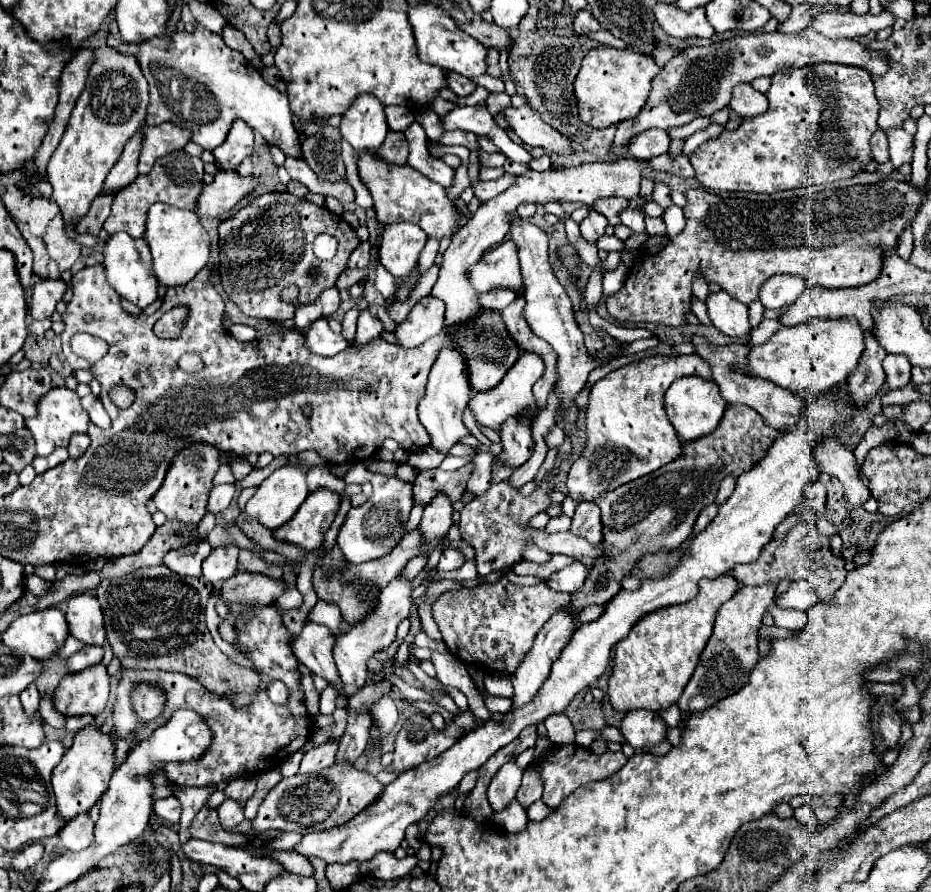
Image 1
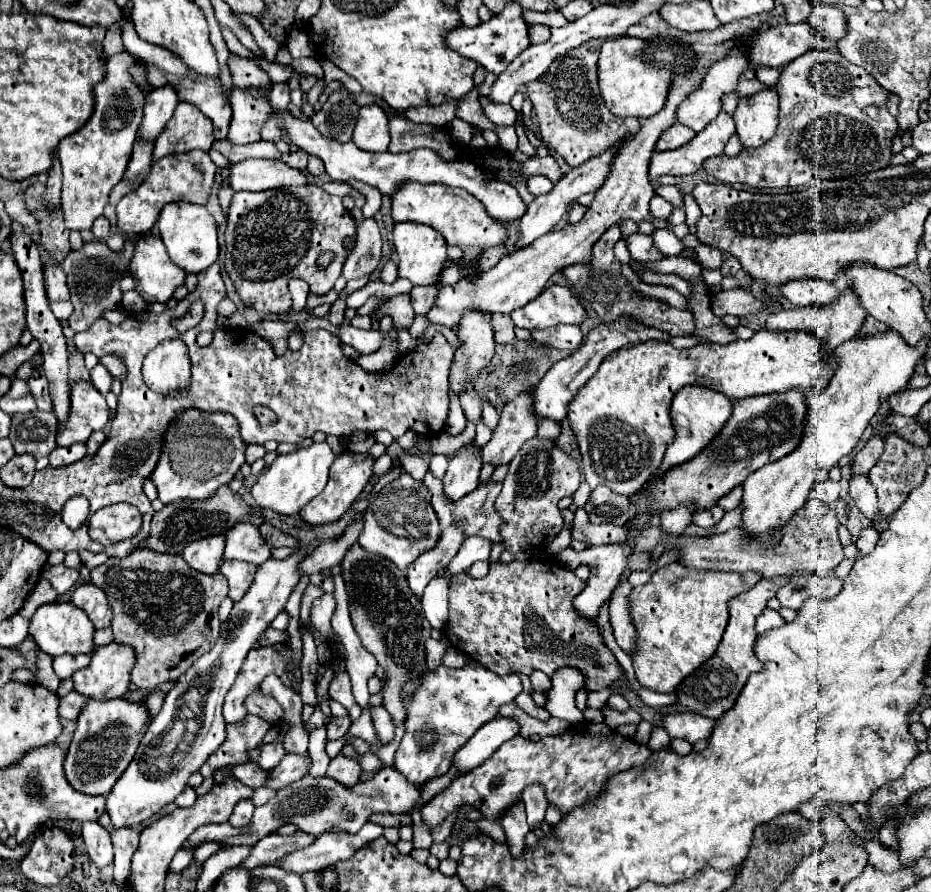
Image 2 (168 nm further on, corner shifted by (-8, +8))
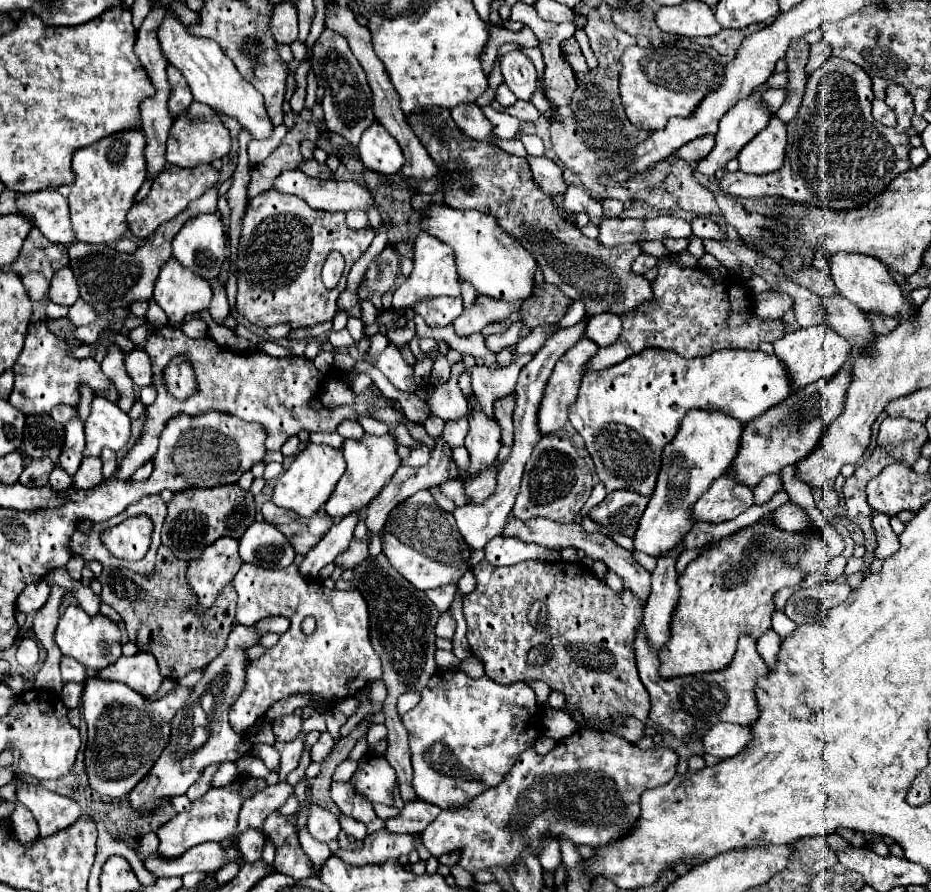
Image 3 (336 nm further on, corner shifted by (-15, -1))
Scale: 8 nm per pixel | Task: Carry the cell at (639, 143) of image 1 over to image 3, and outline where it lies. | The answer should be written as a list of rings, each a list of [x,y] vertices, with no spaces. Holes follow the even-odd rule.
[[[703,135],[703,137],[697,137],[695,141],[683,145],[679,149],[679,153],[675,153],[677,157],[683,157],[687,163],[699,163],[701,159],[705,159],[711,149],[715,147],[715,135]]]

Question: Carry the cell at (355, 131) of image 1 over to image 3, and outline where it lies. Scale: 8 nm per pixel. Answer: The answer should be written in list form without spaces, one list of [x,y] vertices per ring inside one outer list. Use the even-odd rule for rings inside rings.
[[[373,123],[363,131],[357,151],[363,165],[375,173],[383,175],[399,173],[405,163],[399,143],[379,123]]]

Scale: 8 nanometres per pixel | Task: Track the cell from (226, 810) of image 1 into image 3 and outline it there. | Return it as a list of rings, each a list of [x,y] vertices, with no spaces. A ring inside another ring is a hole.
[[[249,829],[247,833],[243,833],[241,841],[239,841],[239,851],[243,855],[243,863],[255,863],[263,857],[263,847],[265,847],[265,837],[255,831]]]

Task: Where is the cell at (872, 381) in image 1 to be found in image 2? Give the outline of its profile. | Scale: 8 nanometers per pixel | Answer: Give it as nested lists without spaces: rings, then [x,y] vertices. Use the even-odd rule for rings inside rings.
[[[868,316],[866,322],[864,322],[864,326],[862,326],[860,332],[858,332],[858,338],[864,338],[864,336],[870,336],[870,334],[876,334],[876,332],[880,332],[880,330],[888,330],[888,326],[882,324],[882,322],[878,322],[876,318]]]

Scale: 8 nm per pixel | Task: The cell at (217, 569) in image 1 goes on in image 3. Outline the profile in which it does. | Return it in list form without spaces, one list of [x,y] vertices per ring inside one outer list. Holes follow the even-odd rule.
[[[255,521],[239,541],[239,555],[245,563],[263,569],[285,569],[295,559],[295,549],[287,535],[273,523]]]

